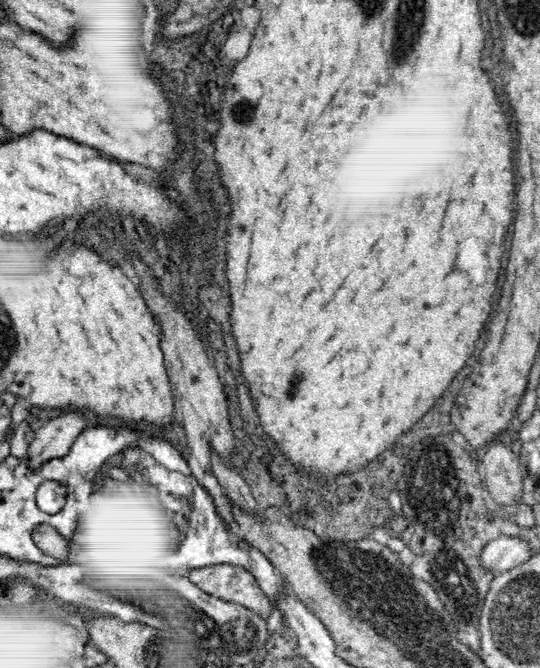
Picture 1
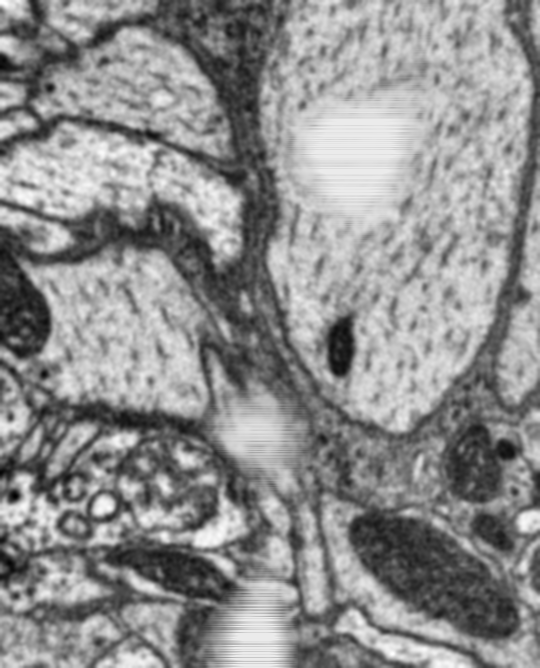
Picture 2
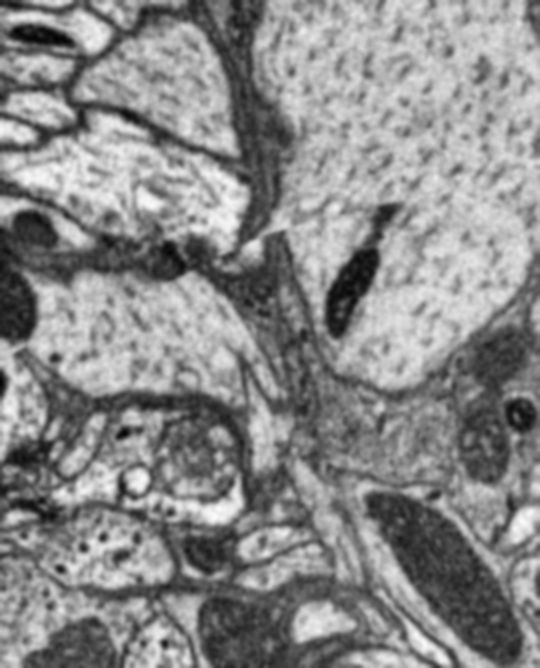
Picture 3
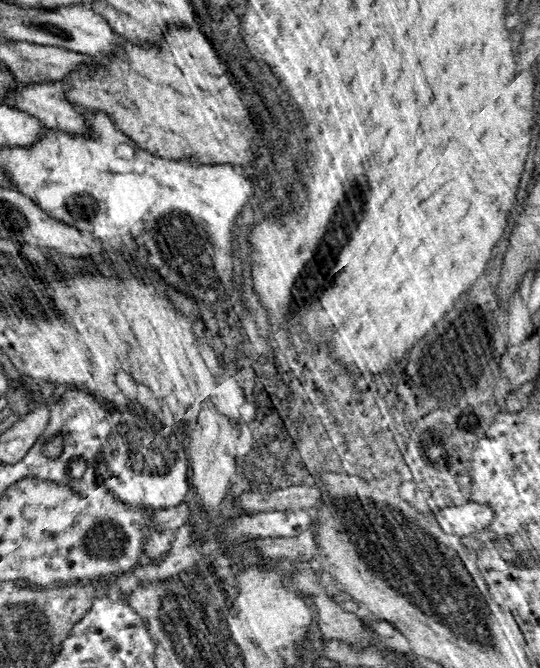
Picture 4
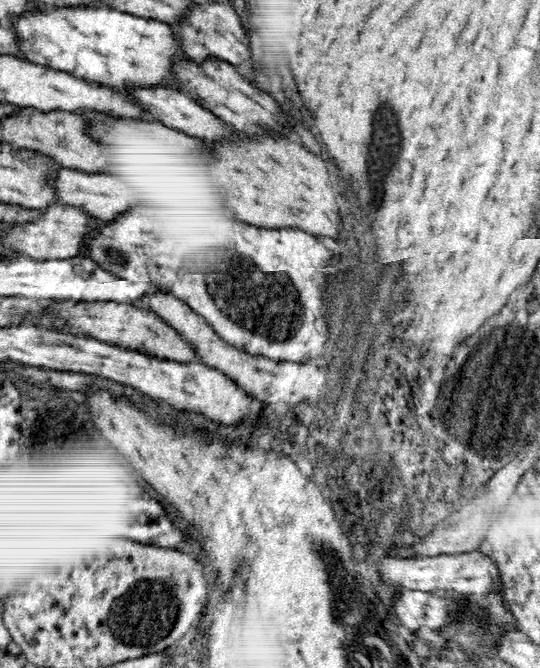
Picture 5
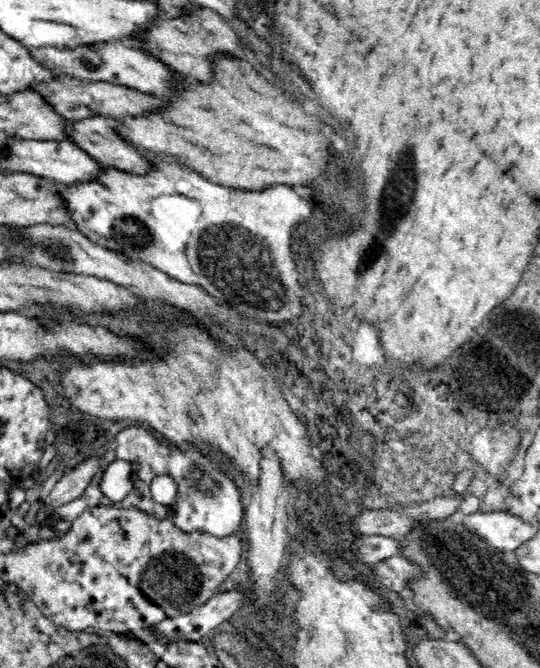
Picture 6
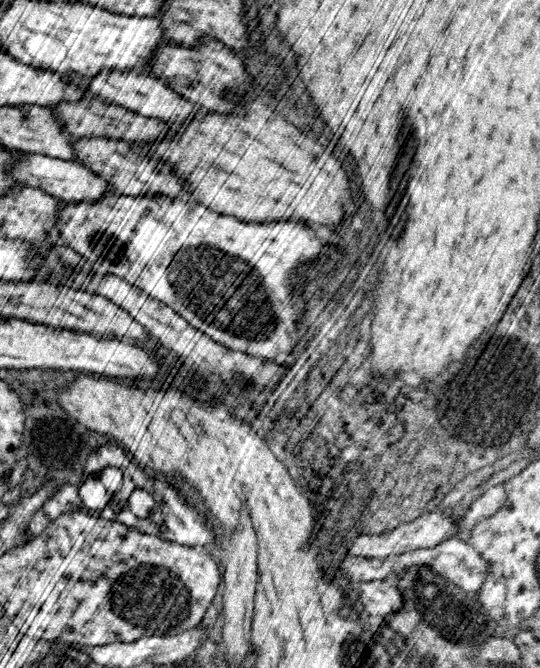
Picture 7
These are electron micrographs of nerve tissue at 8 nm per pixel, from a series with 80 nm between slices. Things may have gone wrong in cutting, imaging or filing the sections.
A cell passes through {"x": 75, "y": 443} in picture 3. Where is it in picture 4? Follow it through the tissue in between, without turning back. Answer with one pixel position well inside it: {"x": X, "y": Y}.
{"x": 9, "y": 448}

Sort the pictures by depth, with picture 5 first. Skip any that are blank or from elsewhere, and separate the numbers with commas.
5, 7, 6, 4, 3, 2, 1

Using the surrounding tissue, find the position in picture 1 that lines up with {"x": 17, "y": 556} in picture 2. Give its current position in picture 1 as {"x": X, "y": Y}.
{"x": 0, "y": 573}

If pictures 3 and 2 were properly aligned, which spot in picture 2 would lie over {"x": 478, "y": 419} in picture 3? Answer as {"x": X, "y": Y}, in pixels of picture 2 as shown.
{"x": 465, "y": 454}

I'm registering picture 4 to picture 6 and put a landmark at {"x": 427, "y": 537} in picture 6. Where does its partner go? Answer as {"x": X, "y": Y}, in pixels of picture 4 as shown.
{"x": 359, "y": 519}

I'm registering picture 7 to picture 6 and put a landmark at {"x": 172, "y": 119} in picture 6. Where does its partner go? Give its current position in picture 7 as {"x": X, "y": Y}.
{"x": 153, "y": 134}

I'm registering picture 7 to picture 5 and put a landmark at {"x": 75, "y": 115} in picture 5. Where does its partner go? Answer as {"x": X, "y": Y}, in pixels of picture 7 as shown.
{"x": 77, "y": 116}

